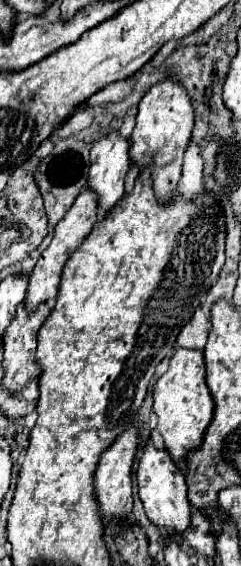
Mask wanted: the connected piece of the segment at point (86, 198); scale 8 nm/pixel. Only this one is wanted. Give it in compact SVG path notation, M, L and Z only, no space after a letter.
M82 189L82 193L76 197L76 203L72 205L72 209L64 215L64 219L60 221L60 225L56 225L54 231L54 239L48 245L48 249L40 255L34 271L30 273L30 283L28 283L28 291L26 291L26 299L24 299L24 307L34 313L36 307L40 303L46 303L52 295L58 293L58 285L60 285L60 275L62 275L62 267L66 265L68 257L80 247L80 243L88 237L88 233L92 231L94 223L98 221L98 207L96 207L96 195L88 189Z

